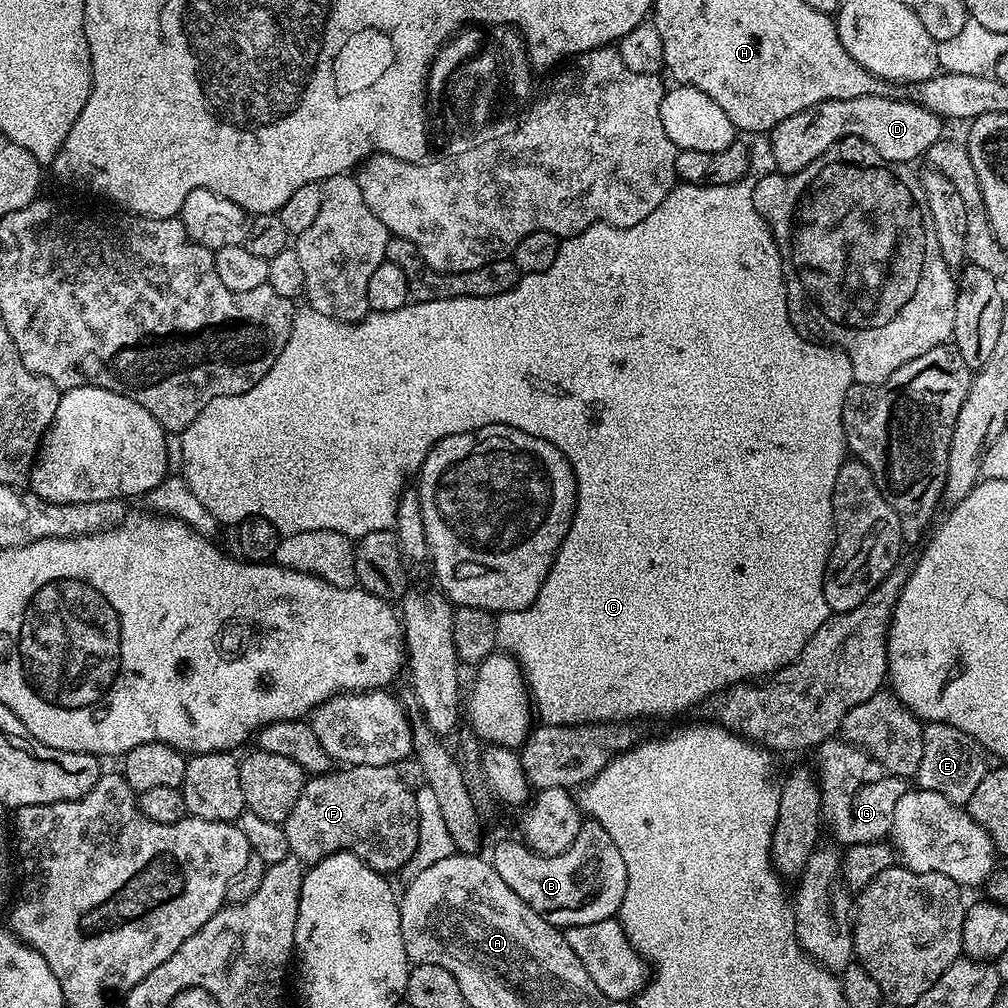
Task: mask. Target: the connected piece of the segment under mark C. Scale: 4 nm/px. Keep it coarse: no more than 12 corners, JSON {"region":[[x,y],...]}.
{"region":[[769,228],[305,307],[179,433],[221,525],[396,526],[442,438],[576,475],[496,616],[545,724],[830,619],[847,352]]}

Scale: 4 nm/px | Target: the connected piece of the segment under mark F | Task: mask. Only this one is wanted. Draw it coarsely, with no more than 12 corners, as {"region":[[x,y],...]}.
{"region":[[391,764],[305,779],[283,823],[311,866],[353,852],[399,873],[416,793]]}

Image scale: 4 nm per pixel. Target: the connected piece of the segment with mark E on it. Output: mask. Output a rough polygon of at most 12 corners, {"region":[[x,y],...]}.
{"region":[[924,724],[914,780],[967,805],[989,753],[949,724]]}

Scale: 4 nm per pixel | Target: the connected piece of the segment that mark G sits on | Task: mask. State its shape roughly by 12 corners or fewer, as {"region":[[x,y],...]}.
{"region":[[833,736],[816,748],[821,813],[843,847],[885,839],[908,791],[860,780],[866,754]]}

